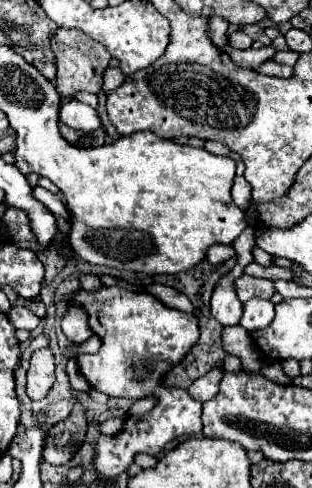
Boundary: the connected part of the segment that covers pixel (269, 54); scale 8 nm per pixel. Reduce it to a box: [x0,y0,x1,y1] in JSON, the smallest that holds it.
[225,44,275,70]

